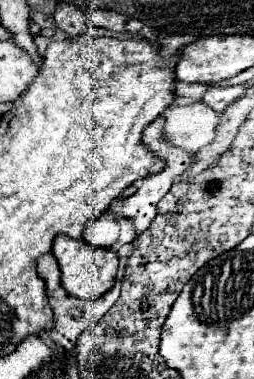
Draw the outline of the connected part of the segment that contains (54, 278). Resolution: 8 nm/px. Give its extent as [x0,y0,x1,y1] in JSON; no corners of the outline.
[37,254,61,290]

